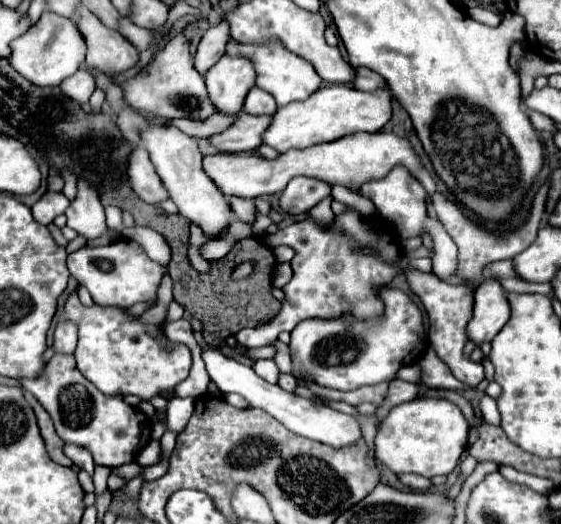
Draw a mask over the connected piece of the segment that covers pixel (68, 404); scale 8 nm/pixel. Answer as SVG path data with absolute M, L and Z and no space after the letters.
M55 353L47 363L47 369L37 379L21 381L27 391L45 407L55 423L57 435L65 443L75 443L87 447L97 465L121 467L135 461L139 449L149 443L151 437L151 419L141 413L137 407L131 407L123 401L123 395L105 395L91 381L87 381L75 365L73 355Z

